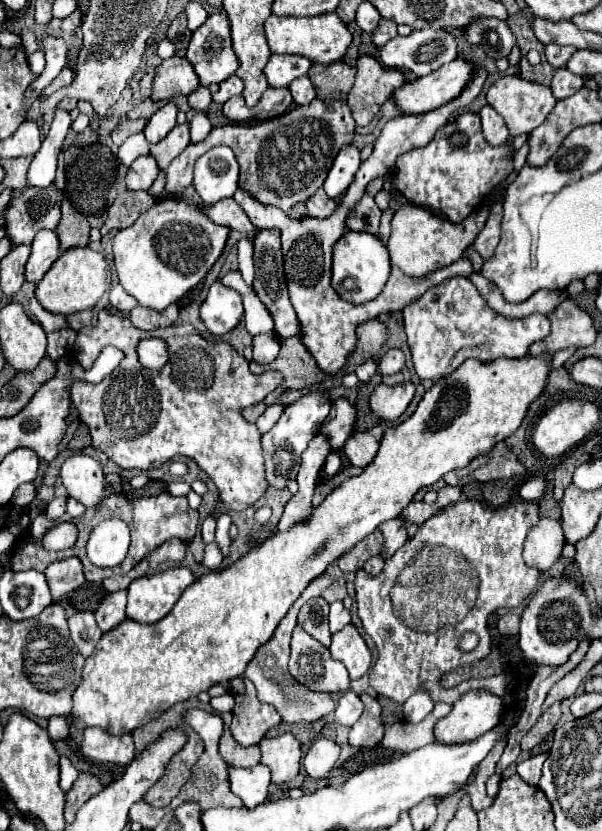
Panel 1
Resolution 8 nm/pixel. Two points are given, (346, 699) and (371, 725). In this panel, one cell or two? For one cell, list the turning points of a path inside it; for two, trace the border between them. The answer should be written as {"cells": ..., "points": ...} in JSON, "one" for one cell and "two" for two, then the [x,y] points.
{"cells":"two","points":[[350,728],[353,727],[353,725],[355,725],[357,721],[359,721],[361,715],[364,713],[364,705],[359,695]]}

